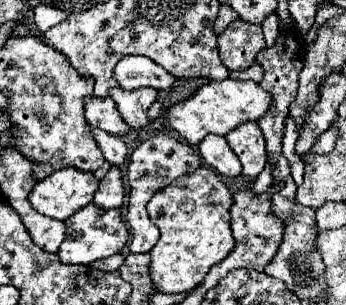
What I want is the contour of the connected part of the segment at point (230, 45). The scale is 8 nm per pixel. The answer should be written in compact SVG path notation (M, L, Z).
M234 20L218 36L218 54L228 70L246 70L256 62L256 54L266 48L262 26Z

